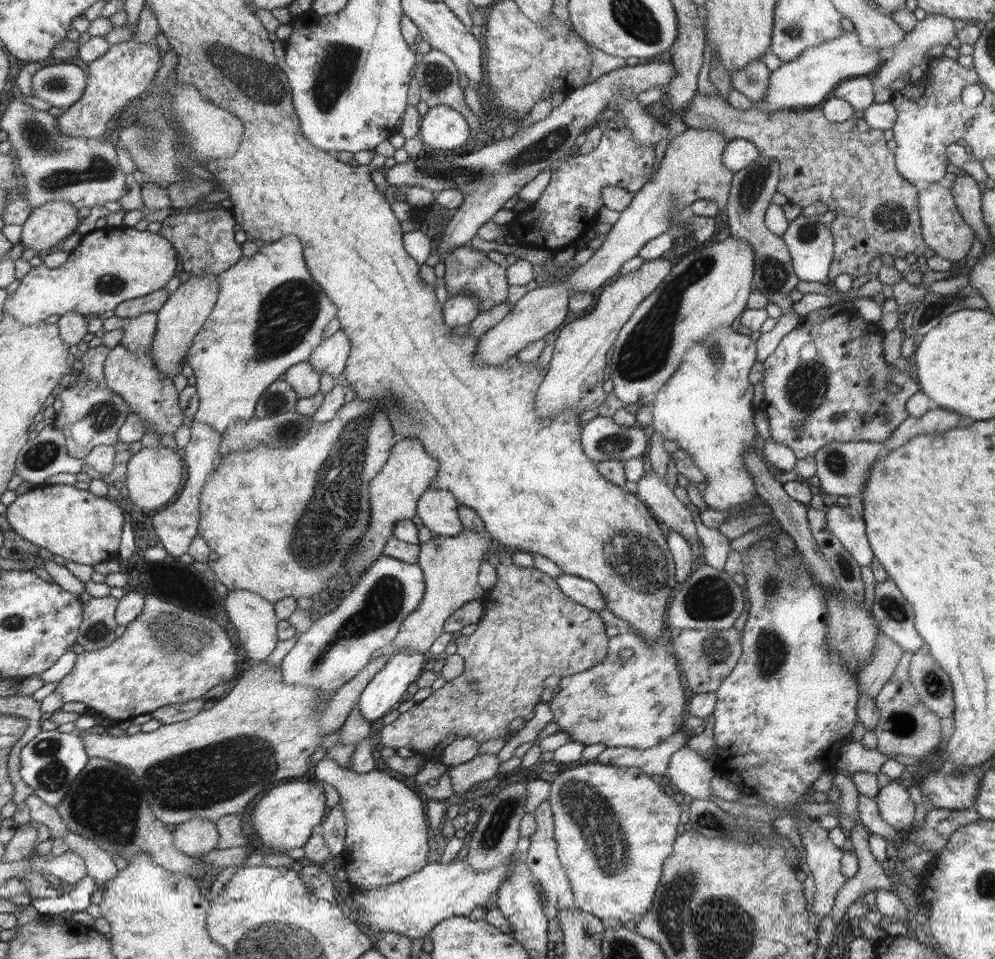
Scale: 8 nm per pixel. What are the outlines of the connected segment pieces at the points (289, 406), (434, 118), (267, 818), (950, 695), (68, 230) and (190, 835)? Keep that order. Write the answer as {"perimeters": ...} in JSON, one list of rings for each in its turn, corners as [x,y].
{"perimeters":[[[[277,381],[263,392],[256,407],[255,416],[279,415],[294,409],[299,402],[295,389],[286,381]]],[[[448,105],[430,107],[421,117],[419,137],[430,149],[452,151],[462,146],[470,136],[462,113]]],[[[303,781],[286,782],[273,788],[252,812],[252,830],[263,844],[262,849],[276,853],[286,853],[292,848],[305,846],[308,839],[320,826],[326,814],[326,800],[322,787]]],[[[926,643],[914,653],[910,673],[919,699],[939,717],[952,718],[955,702],[951,677],[932,658]]],[[[49,202],[34,210],[24,224],[23,244],[39,254],[51,253],[76,234],[82,222],[80,212],[71,202]]],[[[196,817],[173,828],[176,846],[189,857],[203,857],[218,848],[220,835],[215,821]]]]}

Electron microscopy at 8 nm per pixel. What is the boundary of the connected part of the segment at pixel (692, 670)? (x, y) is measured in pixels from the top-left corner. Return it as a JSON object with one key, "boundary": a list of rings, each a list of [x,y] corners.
{"boundary":[[[734,628],[724,631],[685,629],[677,638],[671,640],[670,645],[677,656],[683,682],[691,695],[718,690],[743,656],[743,634]]]}

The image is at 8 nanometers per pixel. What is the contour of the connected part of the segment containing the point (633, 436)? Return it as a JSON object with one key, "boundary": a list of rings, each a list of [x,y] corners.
{"boundary":[[[598,414],[582,428],[583,451],[597,465],[605,460],[624,462],[640,457],[646,444],[649,444],[649,438],[642,430],[616,424],[613,417]]]}

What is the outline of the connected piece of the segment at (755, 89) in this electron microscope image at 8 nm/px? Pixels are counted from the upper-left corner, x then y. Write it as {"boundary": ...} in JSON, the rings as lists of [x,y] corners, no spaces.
{"boundary":[[[761,59],[751,60],[746,68],[732,74],[731,87],[742,92],[752,104],[758,104],[768,93],[770,74],[770,70]]]}

